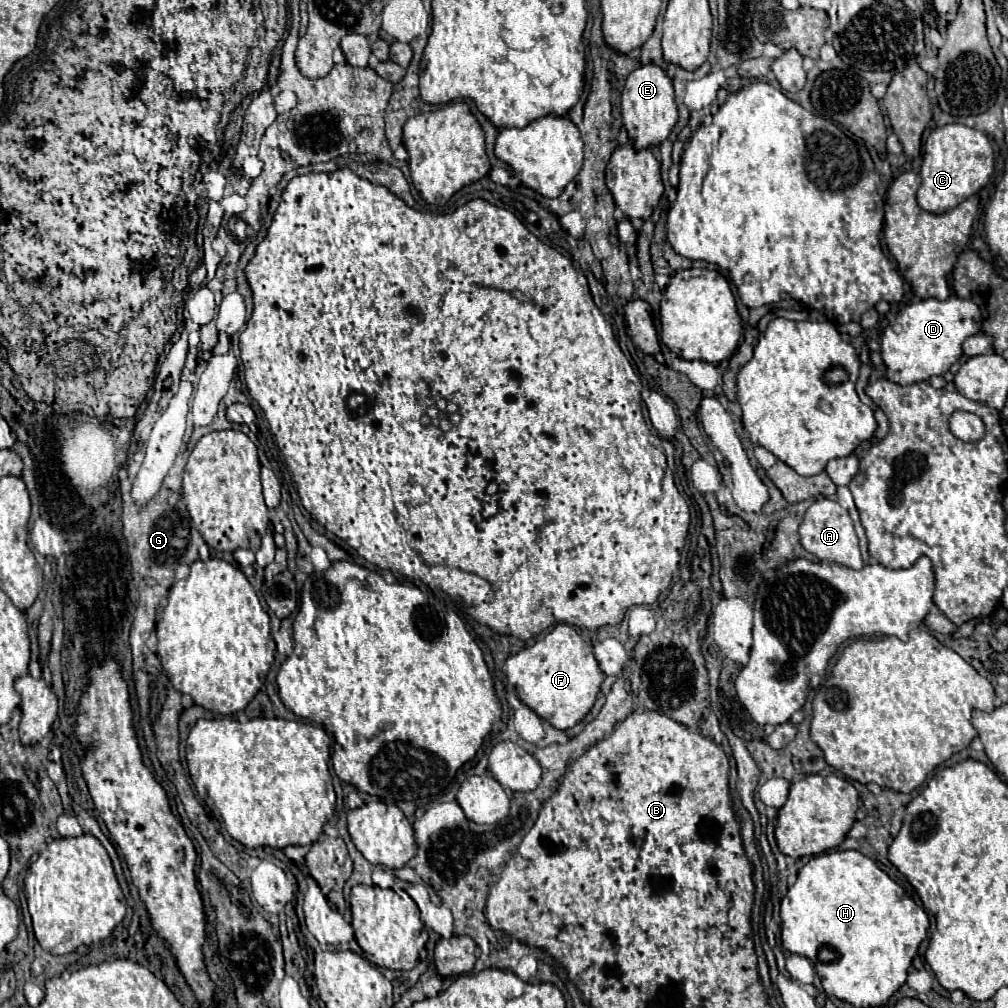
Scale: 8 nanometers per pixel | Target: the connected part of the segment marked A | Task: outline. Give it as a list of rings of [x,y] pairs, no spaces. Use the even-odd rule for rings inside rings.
[[[818,497],[808,507],[808,511],[806,511],[804,519],[802,519],[802,525],[800,525],[800,543],[808,553],[816,555],[820,561],[842,563],[842,565],[846,565],[850,569],[862,569],[864,567],[852,519],[850,519],[848,511],[844,507],[840,507],[832,499]]]

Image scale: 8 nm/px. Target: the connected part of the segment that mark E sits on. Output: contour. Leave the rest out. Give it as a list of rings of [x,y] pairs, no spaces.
[[[642,65],[632,71],[622,91],[622,125],[636,149],[654,149],[670,135],[678,121],[674,89],[670,77],[656,65]]]

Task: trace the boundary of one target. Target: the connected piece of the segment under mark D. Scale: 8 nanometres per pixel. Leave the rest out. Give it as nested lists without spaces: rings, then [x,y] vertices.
[[[954,293],[946,301],[938,299],[924,299],[904,307],[896,321],[886,327],[882,335],[882,361],[888,369],[886,377],[898,385],[912,385],[916,381],[928,381],[932,375],[944,375],[962,355],[962,343],[966,337],[978,333],[980,329],[980,307],[972,299],[960,299]]]

